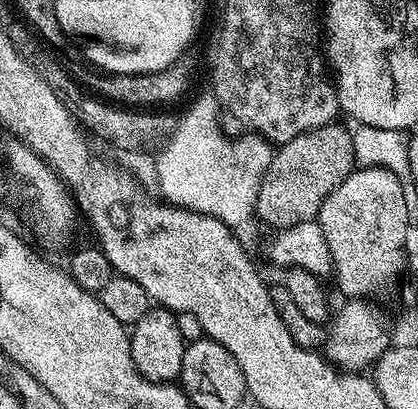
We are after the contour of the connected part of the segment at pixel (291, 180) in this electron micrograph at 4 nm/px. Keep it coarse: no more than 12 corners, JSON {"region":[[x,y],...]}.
{"region":[[338,125],[277,147],[256,200],[275,231],[315,221],[355,169]]}

